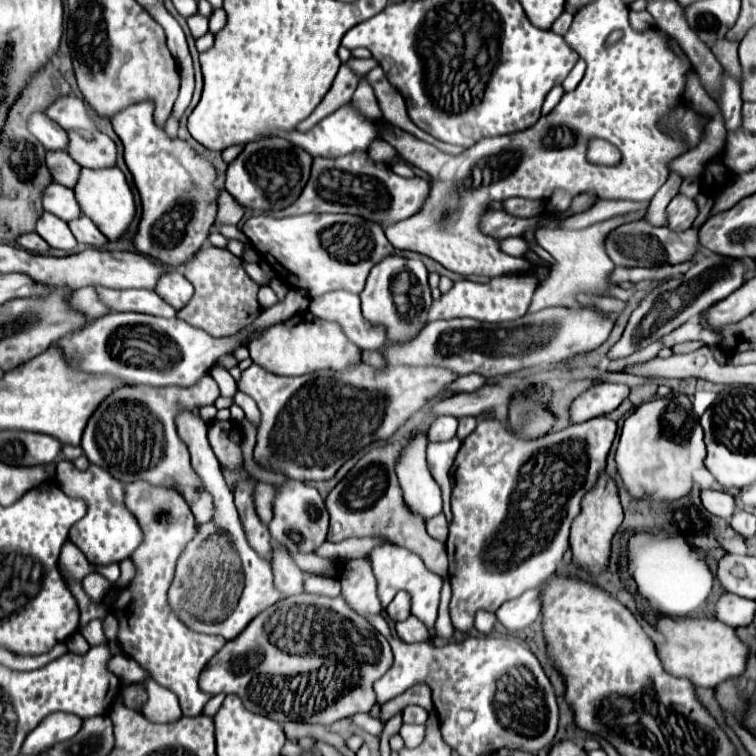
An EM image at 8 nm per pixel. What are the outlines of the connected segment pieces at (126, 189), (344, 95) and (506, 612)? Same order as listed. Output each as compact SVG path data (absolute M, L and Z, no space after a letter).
M116 165L106 169L82 169L76 181L74 193L82 213L90 217L94 225L100 229L100 233L106 235L110 241L116 241L134 219L134 213L136 213L134 195L130 191L130 185L126 183L124 173Z
M342 63L340 71L330 87L330 91L326 93L326 97L322 99L322 103L312 111L310 117L306 117L296 129L298 131L308 131L312 129L318 121L322 121L324 117L332 115L334 111L338 111L342 105L346 105L350 99L352 99L352 93L356 91L358 83L363 76L355 74L348 65Z
M530 589L530 591L522 593L520 597L504 603L496 611L498 621L508 631L522 631L522 629L530 627L538 619L538 615L540 615L538 595L540 595L540 589Z

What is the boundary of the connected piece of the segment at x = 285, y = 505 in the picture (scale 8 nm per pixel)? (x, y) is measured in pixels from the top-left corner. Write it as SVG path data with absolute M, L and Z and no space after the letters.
M288 479L284 485L276 485L272 511L274 511L274 517L268 525L270 535L278 539L282 545L286 545L290 551L312 553L316 547L320 547L326 541L328 513L324 509L324 499L314 487L292 479Z

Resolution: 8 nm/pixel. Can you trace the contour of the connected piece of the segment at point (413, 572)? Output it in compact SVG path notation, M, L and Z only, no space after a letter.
M384 543L384 545L374 547L370 551L368 559L372 563L372 573L374 573L376 583L378 583L378 597L380 597L383 610L389 604L389 593L398 593L400 589L406 589L412 595L412 615L418 617L428 627L430 641L434 641L436 639L434 623L438 619L438 603L440 603L442 577L438 577L436 573L430 573L416 553L412 553L412 551L404 549L404 547L392 545L392 543Z

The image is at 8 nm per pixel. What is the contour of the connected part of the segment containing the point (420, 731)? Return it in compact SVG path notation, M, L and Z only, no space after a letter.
M402 725L400 729L400 737L404 739L404 745L408 749L414 749L422 743L425 737L426 727L422 725Z

